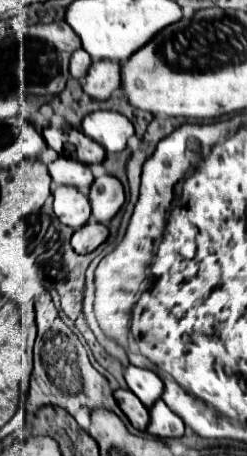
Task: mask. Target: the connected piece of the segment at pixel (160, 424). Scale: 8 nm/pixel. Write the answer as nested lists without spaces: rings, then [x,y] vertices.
[[[159,399],[151,409],[149,409],[149,425],[147,431],[155,437],[183,437],[185,425],[183,421]]]

